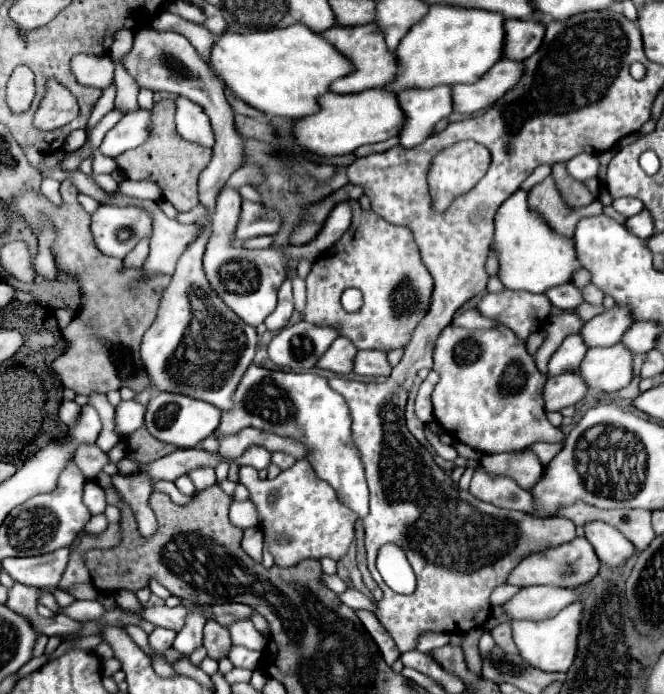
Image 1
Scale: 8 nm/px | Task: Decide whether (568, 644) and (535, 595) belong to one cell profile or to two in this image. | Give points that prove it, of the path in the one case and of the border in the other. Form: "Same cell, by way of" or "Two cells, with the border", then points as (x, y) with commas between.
Two cells, with the border (512, 619), (520, 621), (553, 618), (560, 610), (578, 601)

